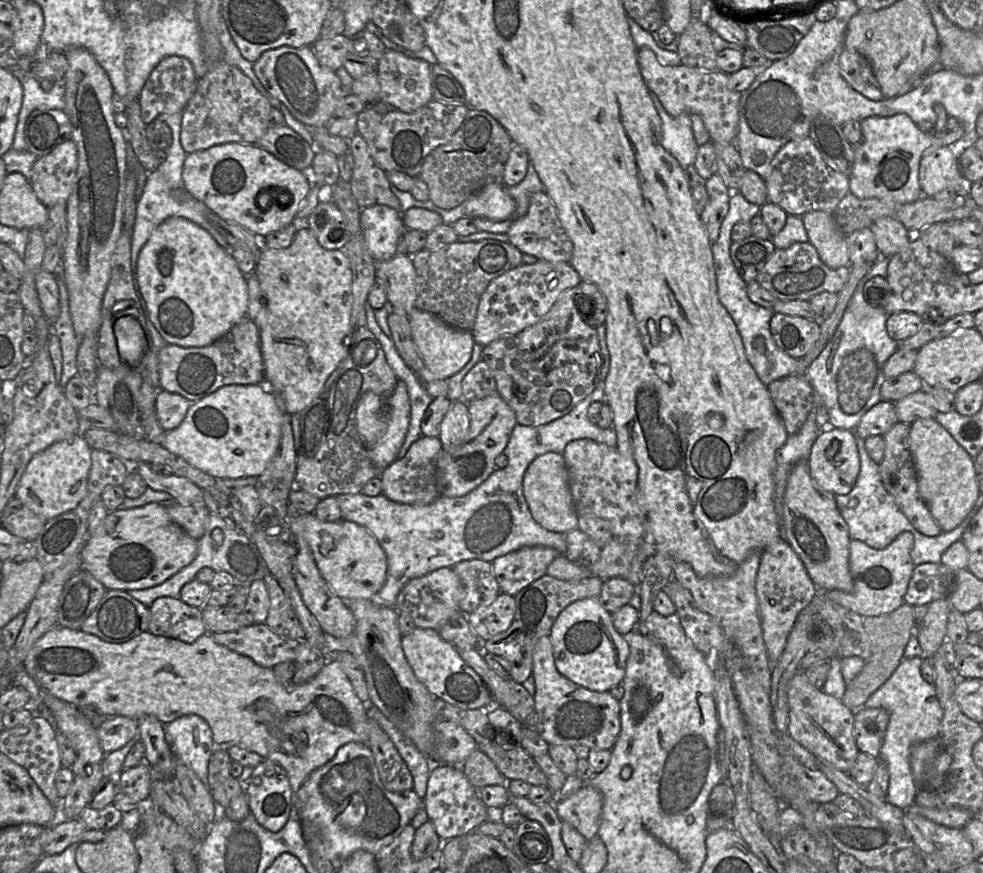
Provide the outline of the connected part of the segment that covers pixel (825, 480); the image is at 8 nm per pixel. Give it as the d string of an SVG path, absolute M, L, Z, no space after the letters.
M834 427L821 431L812 445L808 465L811 477L820 488L835 496L850 493L860 471L860 458L854 432Z

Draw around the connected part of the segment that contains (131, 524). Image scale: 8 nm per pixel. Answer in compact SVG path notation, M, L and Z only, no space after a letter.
M149 503L132 509L109 512L89 536L82 549L82 568L90 572L107 590L138 590L157 586L197 556L198 540L172 521L165 504Z

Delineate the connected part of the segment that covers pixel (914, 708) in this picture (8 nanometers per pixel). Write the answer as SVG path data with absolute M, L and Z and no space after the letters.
M921 657L903 658L891 677L867 699L863 706L864 708L883 708L889 713L889 723L880 750L879 760L886 764L889 771L889 786L885 801L903 811L915 803L917 794L917 786L913 779L910 764L910 749L915 744L938 738L943 718L943 709L937 698L935 685L927 683L921 676L922 661Z

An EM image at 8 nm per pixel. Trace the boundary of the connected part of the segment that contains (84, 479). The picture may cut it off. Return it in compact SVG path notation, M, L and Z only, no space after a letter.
M82 433L59 441L29 461L15 491L15 497L35 514L50 520L73 510L85 497L91 468L91 451Z

